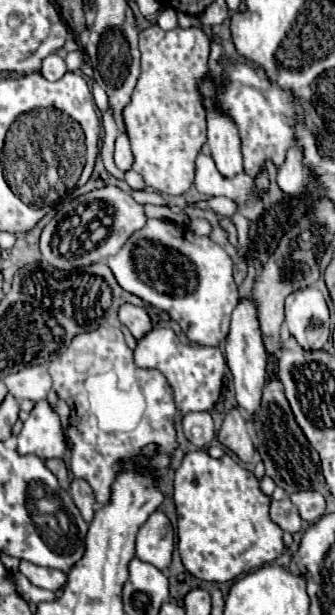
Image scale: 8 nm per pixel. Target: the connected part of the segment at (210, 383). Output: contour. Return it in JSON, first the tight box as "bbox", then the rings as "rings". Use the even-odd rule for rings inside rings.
{"bbox":[134,328,226,418],"rings":[[[154,328],[144,338],[140,338],[134,348],[134,364],[138,368],[156,368],[164,374],[170,388],[174,390],[178,418],[188,412],[210,412],[220,398],[226,370],[224,354],[218,348],[184,344],[172,328]]]}

